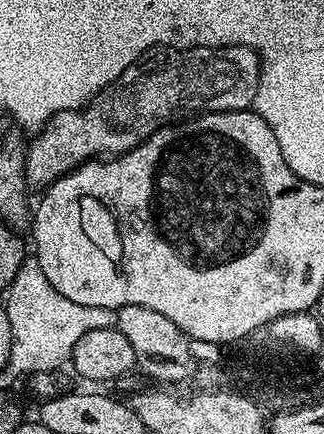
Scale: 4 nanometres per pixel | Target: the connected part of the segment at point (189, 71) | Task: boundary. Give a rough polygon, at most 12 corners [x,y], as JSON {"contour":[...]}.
{"contour":[[247,46],[155,48],[33,135],[26,181],[249,110]]}

